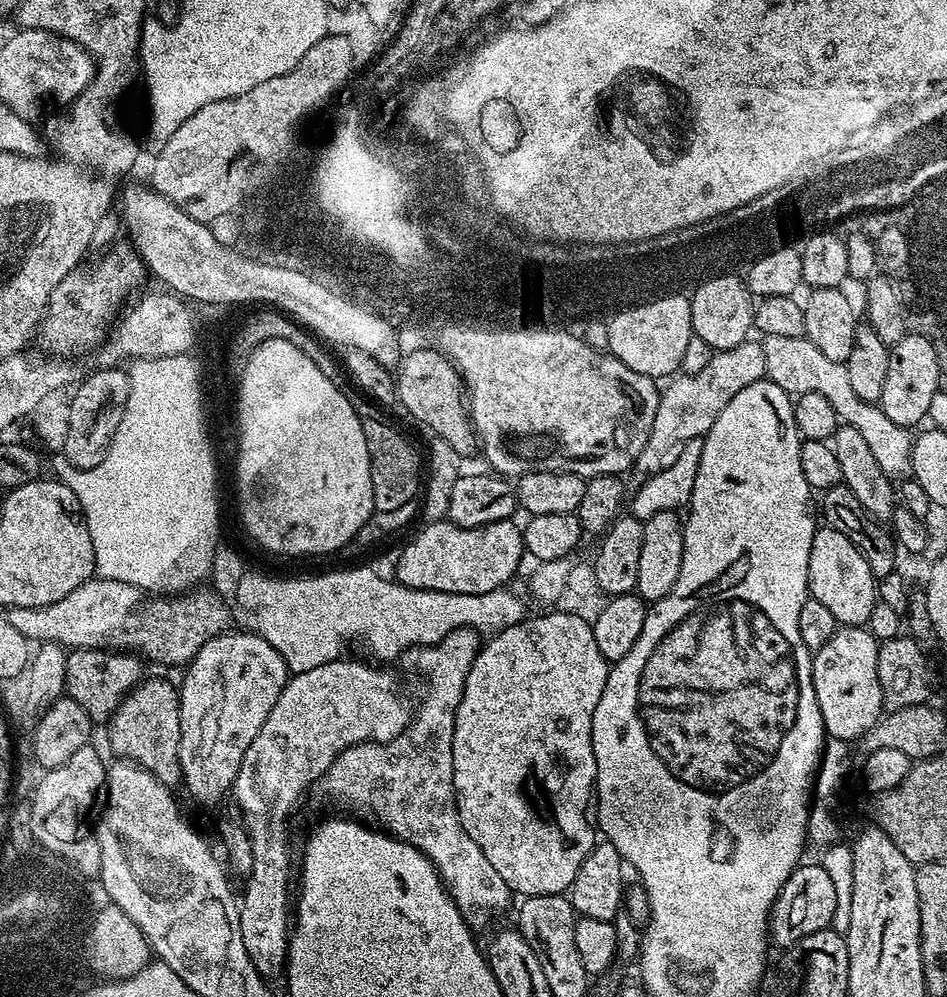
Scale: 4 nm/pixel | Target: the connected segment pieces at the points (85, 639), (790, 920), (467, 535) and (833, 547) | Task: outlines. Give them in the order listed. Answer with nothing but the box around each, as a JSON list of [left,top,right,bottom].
[[6,578,229,666],[768,863,838,950],[394,519,525,594],[808,526,878,626]]

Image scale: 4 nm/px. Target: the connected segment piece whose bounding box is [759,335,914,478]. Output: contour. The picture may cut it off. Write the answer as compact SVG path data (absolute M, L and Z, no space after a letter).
M764 336L759 343L765 354L767 379L782 386L784 392L795 394L797 397L811 392L824 395L839 419L862 434L863 440L870 446L871 453L878 458L878 465L888 477L904 478L911 473L913 433L898 426L898 422L890 422L890 418L886 418L884 411L875 403L863 401L854 394L846 364L830 362L830 358L826 358L826 354L822 354L822 350L818 350L818 346L814 346L814 342L804 336Z

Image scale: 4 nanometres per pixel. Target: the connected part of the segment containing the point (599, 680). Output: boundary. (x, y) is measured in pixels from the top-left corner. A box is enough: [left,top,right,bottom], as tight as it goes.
[452,610,610,897]

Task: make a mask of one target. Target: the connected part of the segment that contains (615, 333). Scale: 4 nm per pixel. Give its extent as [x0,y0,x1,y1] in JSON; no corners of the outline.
[607,295,694,377]

